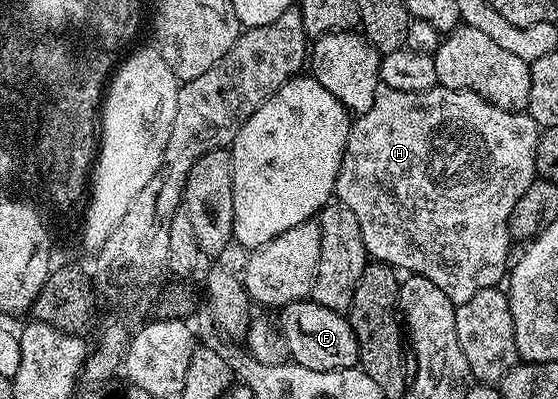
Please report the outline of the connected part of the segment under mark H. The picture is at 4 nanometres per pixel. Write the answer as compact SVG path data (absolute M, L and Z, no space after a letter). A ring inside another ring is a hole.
M378 85L375 100L367 112L356 115L355 121L350 125L347 144L343 152L343 164L339 168L337 177L336 201L342 202L351 212L355 212L359 220L359 232L363 232L365 253L370 259L385 262L401 272L418 274L431 284L439 284L443 292L454 304L471 300L475 292L492 290L497 282L506 277L507 267L510 265L509 242L509 217L515 212L515 204L519 204L519 196L527 192L537 173L537 142L541 139L542 131L535 119L528 112L519 110L504 110L470 90L452 90L446 86L433 86L423 92L399 92L395 88Z

